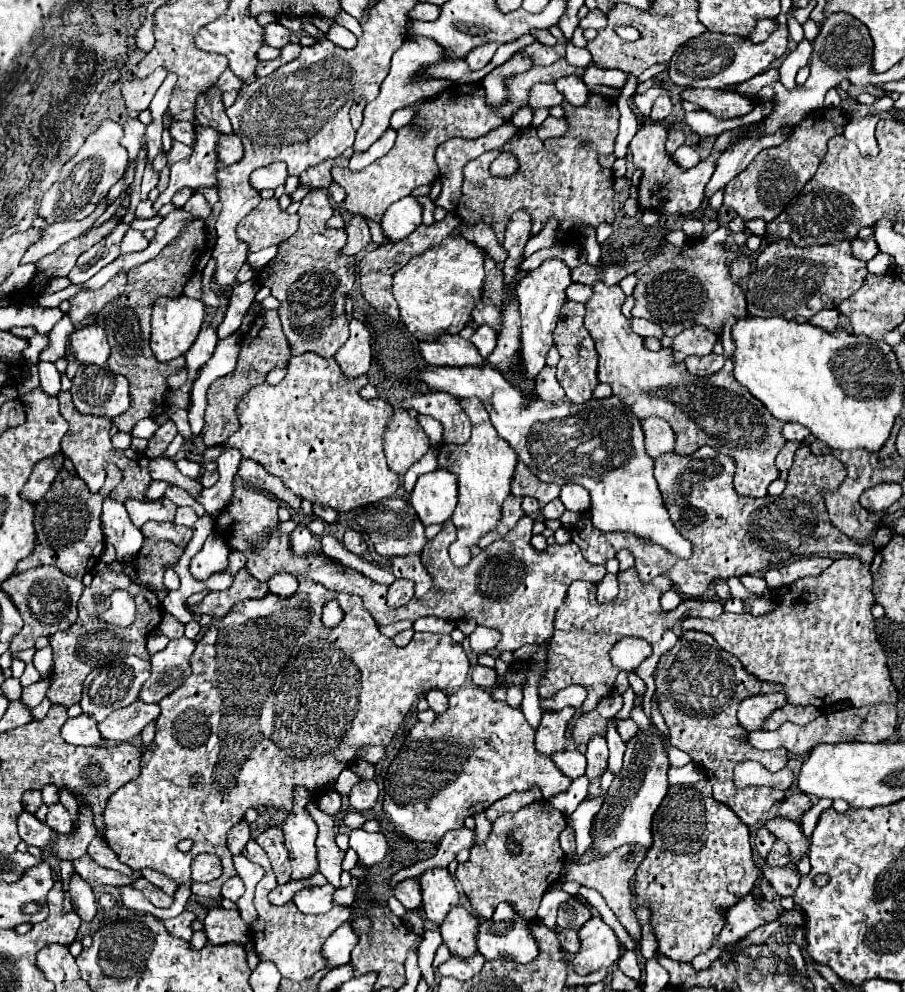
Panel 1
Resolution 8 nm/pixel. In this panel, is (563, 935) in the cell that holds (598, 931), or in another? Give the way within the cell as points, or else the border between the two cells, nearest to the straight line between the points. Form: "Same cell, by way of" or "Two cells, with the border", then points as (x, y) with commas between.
Two cells, with the border (570, 956), (574, 955), (579, 950), (579, 938), (577, 931)

